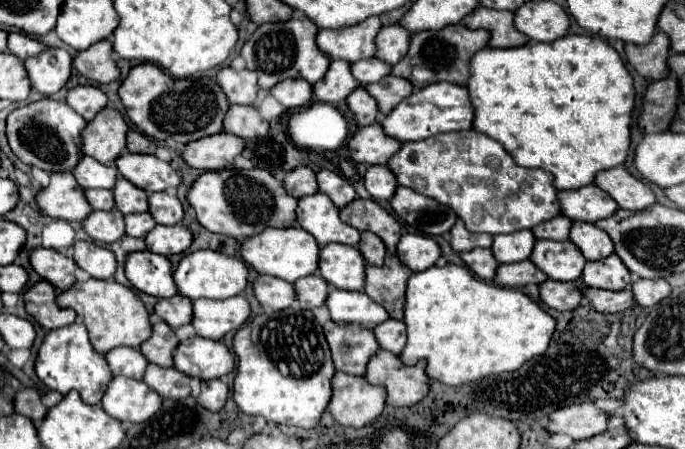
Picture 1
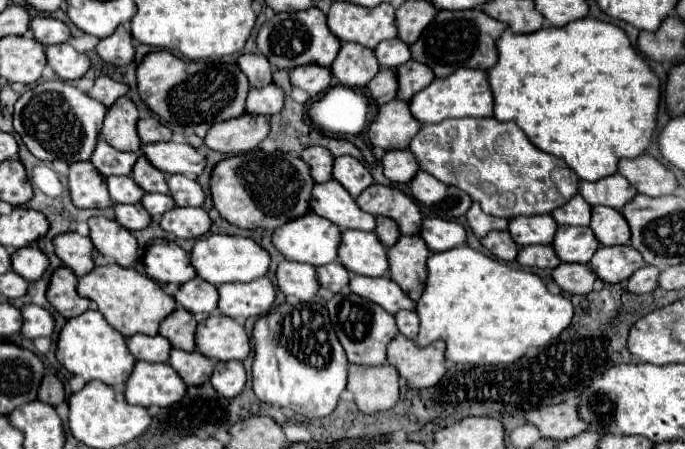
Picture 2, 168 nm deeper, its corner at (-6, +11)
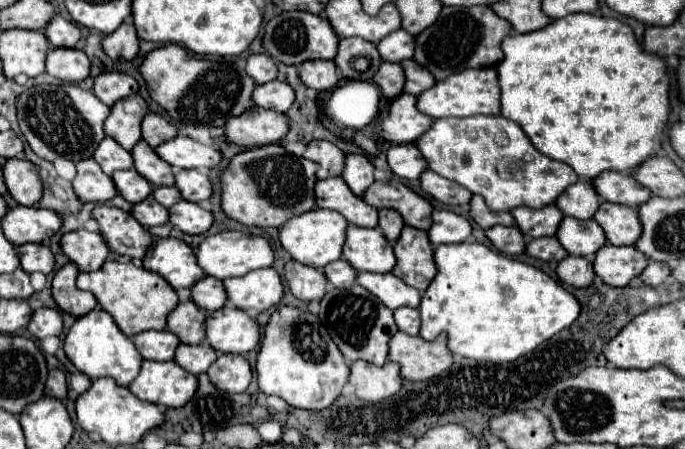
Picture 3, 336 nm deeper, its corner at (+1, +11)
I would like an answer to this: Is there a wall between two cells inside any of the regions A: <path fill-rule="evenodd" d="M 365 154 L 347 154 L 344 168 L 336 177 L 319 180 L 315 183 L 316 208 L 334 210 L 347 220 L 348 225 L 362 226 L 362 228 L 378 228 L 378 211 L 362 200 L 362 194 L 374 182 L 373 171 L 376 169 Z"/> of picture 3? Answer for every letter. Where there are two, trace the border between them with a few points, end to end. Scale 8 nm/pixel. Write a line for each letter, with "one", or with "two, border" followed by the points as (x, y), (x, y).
A: two, border (340, 174), (340, 178), (344, 183), (356, 195), (361, 197)

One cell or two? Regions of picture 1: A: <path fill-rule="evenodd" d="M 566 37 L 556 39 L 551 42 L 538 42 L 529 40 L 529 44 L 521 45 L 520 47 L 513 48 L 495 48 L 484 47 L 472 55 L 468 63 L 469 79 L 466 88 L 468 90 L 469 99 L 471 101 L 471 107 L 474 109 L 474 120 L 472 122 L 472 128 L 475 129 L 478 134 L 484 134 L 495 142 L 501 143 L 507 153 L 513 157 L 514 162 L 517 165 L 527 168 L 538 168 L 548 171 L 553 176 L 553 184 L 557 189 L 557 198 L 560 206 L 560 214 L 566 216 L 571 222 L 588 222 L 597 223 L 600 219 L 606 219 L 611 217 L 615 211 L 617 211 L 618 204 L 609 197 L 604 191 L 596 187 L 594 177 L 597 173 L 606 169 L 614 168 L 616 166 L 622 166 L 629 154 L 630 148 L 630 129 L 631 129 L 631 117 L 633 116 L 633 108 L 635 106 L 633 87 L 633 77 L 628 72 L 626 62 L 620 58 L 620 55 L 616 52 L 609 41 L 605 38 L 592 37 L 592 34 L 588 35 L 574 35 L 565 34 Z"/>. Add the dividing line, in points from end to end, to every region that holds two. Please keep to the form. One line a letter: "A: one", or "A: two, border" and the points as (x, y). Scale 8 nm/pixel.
A: two, border (592, 184), (586, 184), (575, 189), (560, 189), (557, 191)

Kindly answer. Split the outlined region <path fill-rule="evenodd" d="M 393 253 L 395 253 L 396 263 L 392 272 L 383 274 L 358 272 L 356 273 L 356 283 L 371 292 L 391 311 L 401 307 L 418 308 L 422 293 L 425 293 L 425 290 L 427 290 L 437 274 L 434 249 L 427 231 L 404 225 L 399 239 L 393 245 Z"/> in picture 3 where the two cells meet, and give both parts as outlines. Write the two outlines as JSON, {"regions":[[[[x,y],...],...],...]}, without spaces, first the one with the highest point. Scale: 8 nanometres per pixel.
{"regions":[[[[404,225],[393,245],[396,263],[392,274],[419,293],[425,293],[437,274],[434,249],[427,231]]],[[[358,272],[356,283],[371,292],[391,311],[401,307],[418,308],[421,302],[422,293],[399,280],[392,272]]]]}

